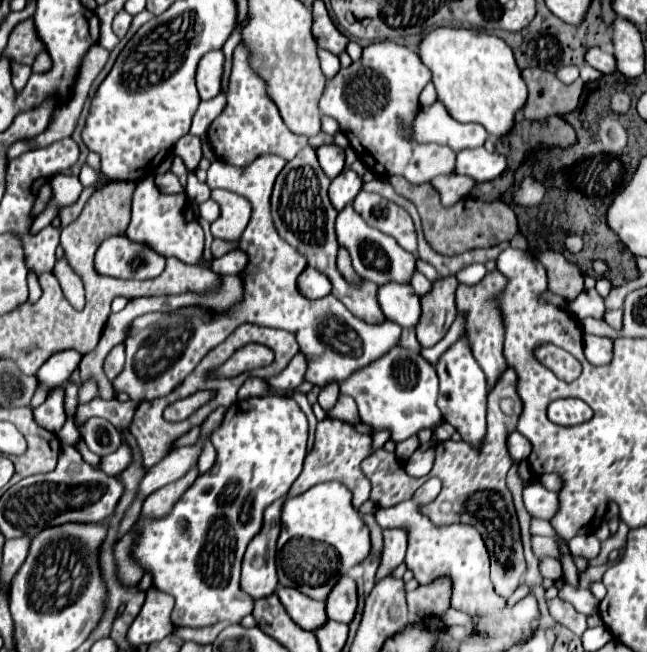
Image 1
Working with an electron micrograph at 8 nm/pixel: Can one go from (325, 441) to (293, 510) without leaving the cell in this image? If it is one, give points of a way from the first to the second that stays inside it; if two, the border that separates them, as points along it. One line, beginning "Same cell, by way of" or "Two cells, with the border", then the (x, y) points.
Two cells, with the border (287, 497), (303, 495), (309, 488), (325, 482), (338, 482), (343, 483), (353, 493), (353, 504), (354, 507), (358, 508)

